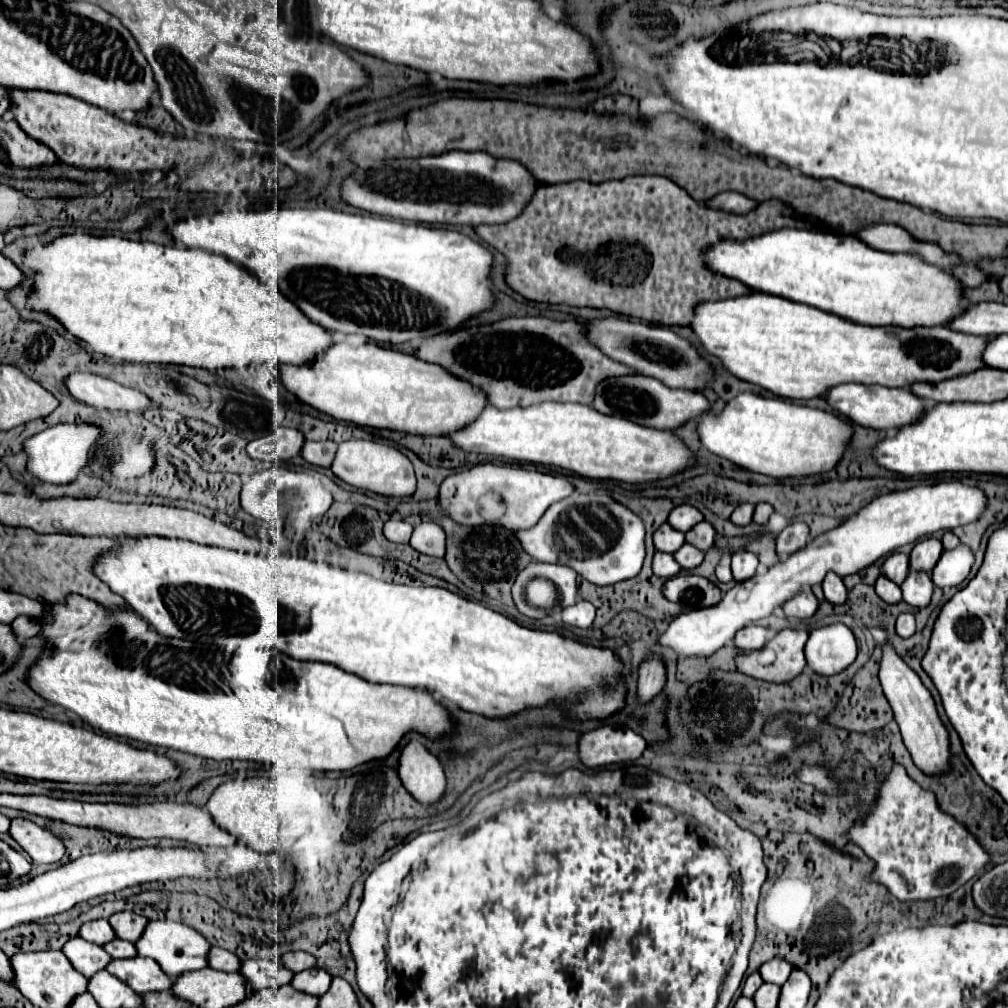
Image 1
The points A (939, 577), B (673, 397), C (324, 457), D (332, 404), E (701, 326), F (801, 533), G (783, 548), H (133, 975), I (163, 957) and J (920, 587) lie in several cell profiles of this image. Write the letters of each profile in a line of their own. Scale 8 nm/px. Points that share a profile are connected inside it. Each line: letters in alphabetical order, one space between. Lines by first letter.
A
B
C
D
E
F G
H
I
J

